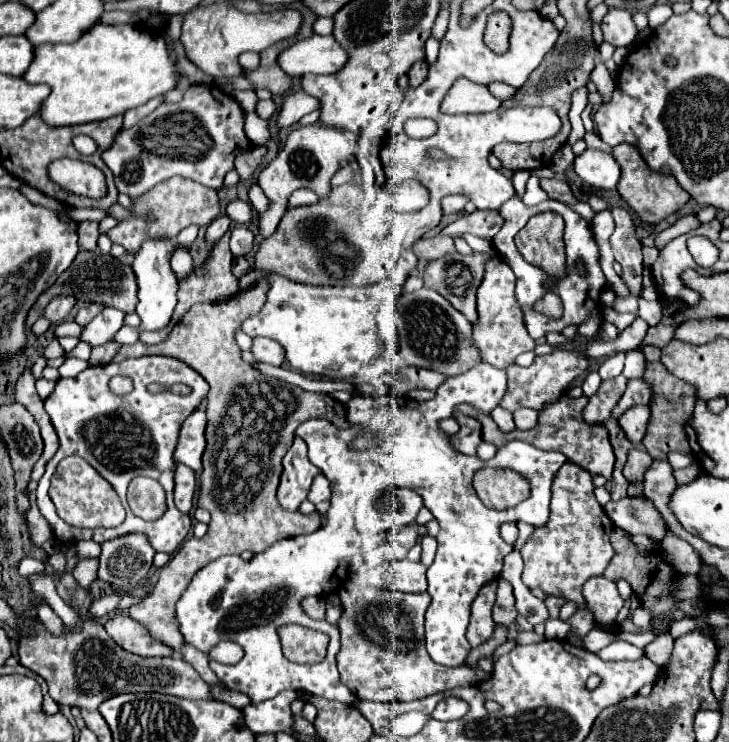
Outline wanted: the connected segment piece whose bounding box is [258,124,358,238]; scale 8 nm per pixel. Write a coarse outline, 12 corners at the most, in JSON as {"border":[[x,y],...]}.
{"border":[[324,124],[300,126],[260,172],[272,200],[260,214],[270,236],[288,196],[324,198],[358,136]]}

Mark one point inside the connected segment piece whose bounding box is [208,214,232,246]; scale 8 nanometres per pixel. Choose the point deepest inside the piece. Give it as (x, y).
(217, 227)

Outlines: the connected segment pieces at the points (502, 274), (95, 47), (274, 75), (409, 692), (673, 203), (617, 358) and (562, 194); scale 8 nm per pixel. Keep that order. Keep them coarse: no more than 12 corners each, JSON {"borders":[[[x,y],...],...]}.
{"borders":[[[486,262],[472,340],[506,368],[536,342],[506,262]],[[96,24],[42,44],[50,126],[106,120],[174,90],[160,34]],[[278,42],[260,52],[260,68],[248,72],[256,88],[284,96],[294,80],[278,68],[278,54],[290,46]],[[338,590],[338,670],[358,700],[476,684],[424,648],[428,592]],[[620,144],[618,194],[648,224],[678,212],[688,192]],[[626,352],[606,358],[598,368],[600,378],[620,376]],[[544,178],[544,192],[548,198],[578,202],[570,186],[556,178]]]}

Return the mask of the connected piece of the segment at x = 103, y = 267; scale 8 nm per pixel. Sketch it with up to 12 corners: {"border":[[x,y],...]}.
{"border":[[80,250],[28,310],[28,328],[64,294],[134,312],[132,266],[100,250]]}

